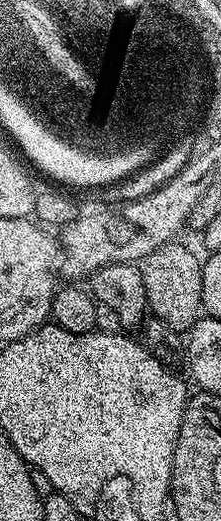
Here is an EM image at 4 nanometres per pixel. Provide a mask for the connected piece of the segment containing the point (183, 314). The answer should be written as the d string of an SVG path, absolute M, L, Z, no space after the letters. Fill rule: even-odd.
M171 242L152 250L140 262L146 303L149 311L160 321L177 330L189 330L203 315L202 260L190 248Z

